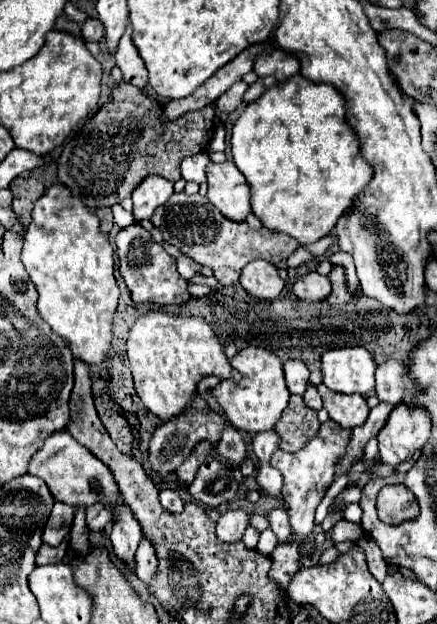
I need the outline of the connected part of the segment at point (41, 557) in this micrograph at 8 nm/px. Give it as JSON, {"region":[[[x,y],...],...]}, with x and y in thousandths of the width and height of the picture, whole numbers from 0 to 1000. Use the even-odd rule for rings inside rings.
{"region":[[[144,867],[135,877],[112,877],[112,873],[94,873],[89,886],[85,886],[85,905],[112,905],[112,902],[140,902],[149,886],[158,880],[158,870]]]}

